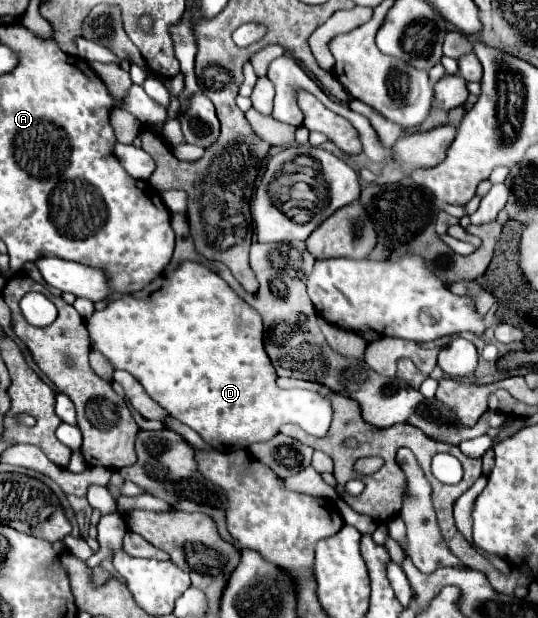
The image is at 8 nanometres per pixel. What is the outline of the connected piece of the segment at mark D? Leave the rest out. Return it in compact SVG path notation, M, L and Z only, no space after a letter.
M182 262L182 266L178 270L174 270L172 274L162 274L158 280L154 280L142 292L124 296L120 300L114 300L104 310L94 312L92 318L86 324L88 324L90 342L92 342L94 350L100 350L114 364L114 368L130 372L144 386L144 390L168 414L172 414L174 418L178 418L180 422L184 422L186 426L196 430L204 438L204 442L208 442L216 450L222 450L222 452L226 452L226 450L240 450L240 448L248 448L254 442L266 442L266 440L274 438L280 432L280 426L284 426L288 422L294 422L294 424L302 426L312 436L326 436L326 432L330 428L330 422L332 422L332 404L330 404L330 398L326 398L326 396L322 396L318 392L310 392L310 390L282 390L282 388L278 388L278 384L276 384L276 378L278 378L276 370L274 370L274 366L272 366L272 362L270 362L270 358L268 358L268 354L264 350L264 326L262 326L260 314L250 304L246 304L216 272L208 270L204 264Z

